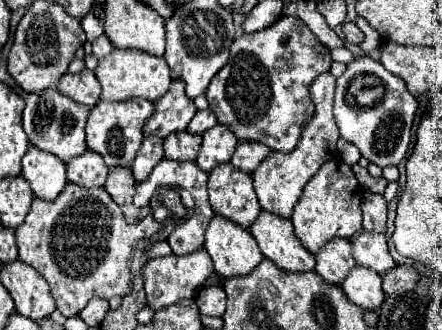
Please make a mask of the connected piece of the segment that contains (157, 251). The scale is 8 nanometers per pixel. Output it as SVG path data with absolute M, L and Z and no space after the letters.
M155 241L155 243L149 243L147 247L147 257L165 257L165 255L171 255L171 247L167 241Z

